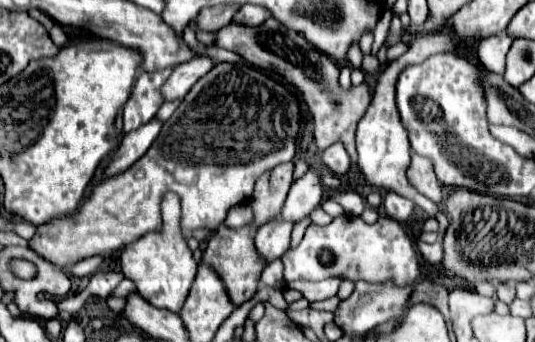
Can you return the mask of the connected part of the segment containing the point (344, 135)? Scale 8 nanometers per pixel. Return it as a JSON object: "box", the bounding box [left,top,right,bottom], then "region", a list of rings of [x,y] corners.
{"box":[191,18,371,162],"region":[[[275,18],[265,20],[261,26],[243,26],[243,24],[231,22],[215,32],[201,30],[197,22],[193,20],[191,30],[195,32],[197,40],[205,46],[219,46],[219,48],[231,50],[257,68],[279,72],[291,86],[295,86],[295,90],[307,102],[311,116],[313,116],[313,136],[315,136],[315,144],[319,146],[319,150],[325,150],[335,142],[343,142],[351,160],[355,162],[357,122],[363,118],[371,102],[371,92],[367,84],[359,84],[359,86],[353,86],[351,90],[343,90],[339,86],[339,68],[335,66],[335,62],[319,54],[315,48],[311,48],[311,44],[305,38],[287,30]]]}

